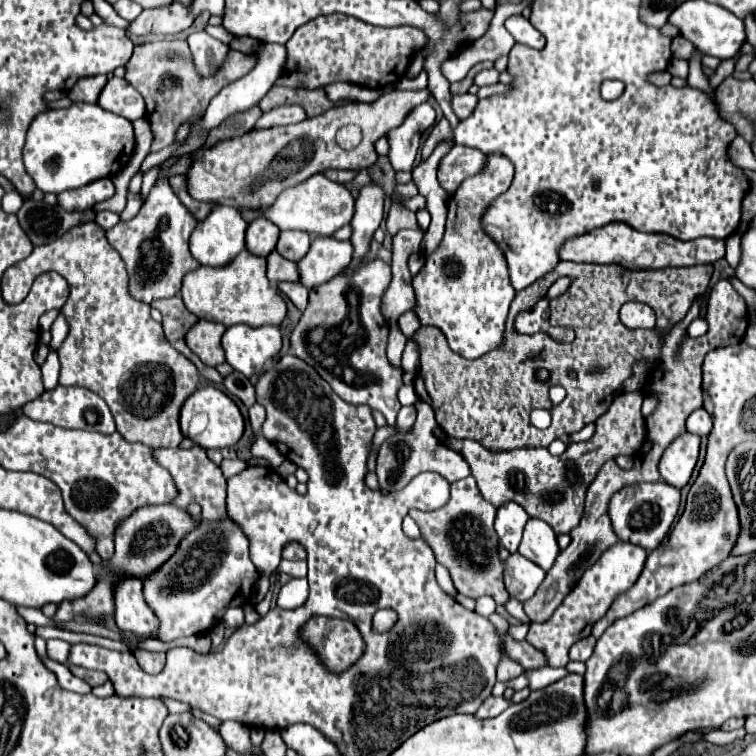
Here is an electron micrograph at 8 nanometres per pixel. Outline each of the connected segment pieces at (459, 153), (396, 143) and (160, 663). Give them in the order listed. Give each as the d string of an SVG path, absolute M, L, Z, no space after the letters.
M454 145L450 153L440 161L440 167L438 167L440 187L448 195L454 195L460 183L472 175L482 173L486 163L488 163L488 157L480 149L472 149L466 145Z
M422 103L418 107L414 107L408 115L408 119L392 129L388 133L390 137L390 163L396 171L410 171L414 167L414 157L416 157L416 151L418 151L418 141L420 141L420 135L434 125L434 119L436 119L436 111L428 105L428 103Z
M140 649L134 655L136 655L140 667L144 667L144 671L148 671L148 673L160 673L166 663L166 653L154 653L154 651Z

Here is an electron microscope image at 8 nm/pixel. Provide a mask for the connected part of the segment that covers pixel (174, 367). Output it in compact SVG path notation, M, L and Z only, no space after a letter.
M90 221L68 229L60 239L38 245L28 259L12 265L2 279L2 295L8 304L17 304L28 295L33 282L44 271L60 273L70 285L70 299L62 313L68 319L70 331L58 349L60 357L60 385L80 385L100 395L116 421L118 433L130 443L144 443L156 447L178 447L184 439L180 431L180 407L198 389L200 373L196 365L180 355L164 337L162 325L150 317L150 305L134 299L128 289L128 271L120 253L108 243L106 231Z

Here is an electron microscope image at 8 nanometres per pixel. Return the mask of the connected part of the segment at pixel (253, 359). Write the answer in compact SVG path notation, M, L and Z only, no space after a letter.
M232 325L222 337L226 361L246 377L262 375L266 361L274 359L282 347L282 335L278 327L250 327Z

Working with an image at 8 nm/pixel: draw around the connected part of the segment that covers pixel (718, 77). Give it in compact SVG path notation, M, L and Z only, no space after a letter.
M739 52L736 57L733 57L732 59L723 60L721 61L718 68L714 71L714 74L708 78L710 85L713 88L718 87L718 85L726 79L726 77L729 77L732 75L735 67L735 63L740 57L741 52Z

